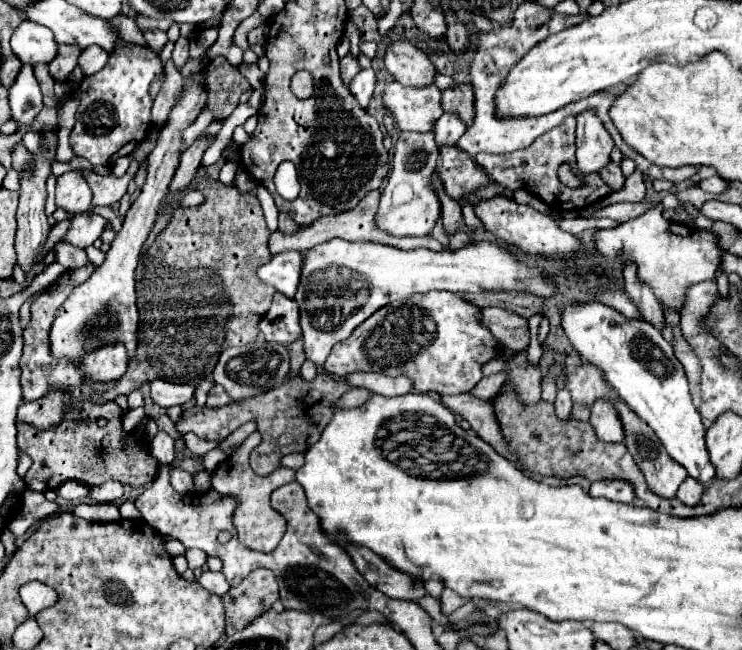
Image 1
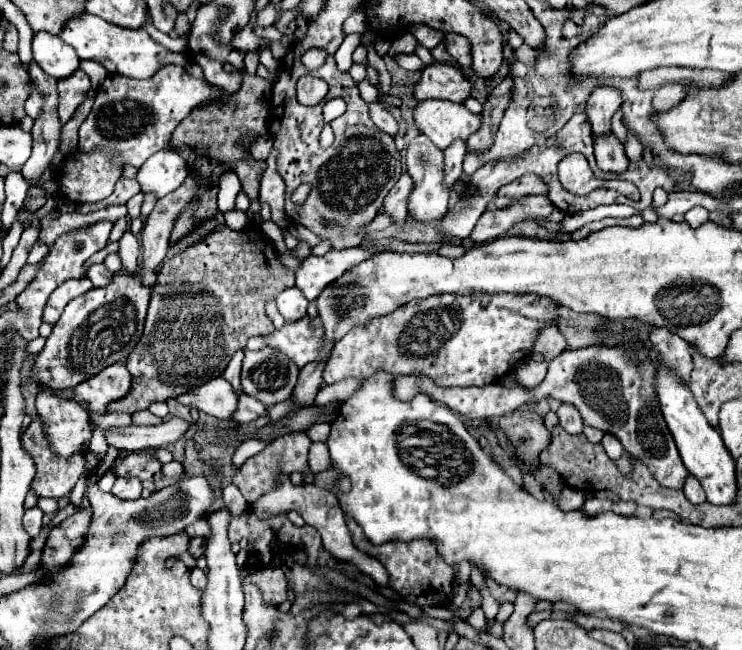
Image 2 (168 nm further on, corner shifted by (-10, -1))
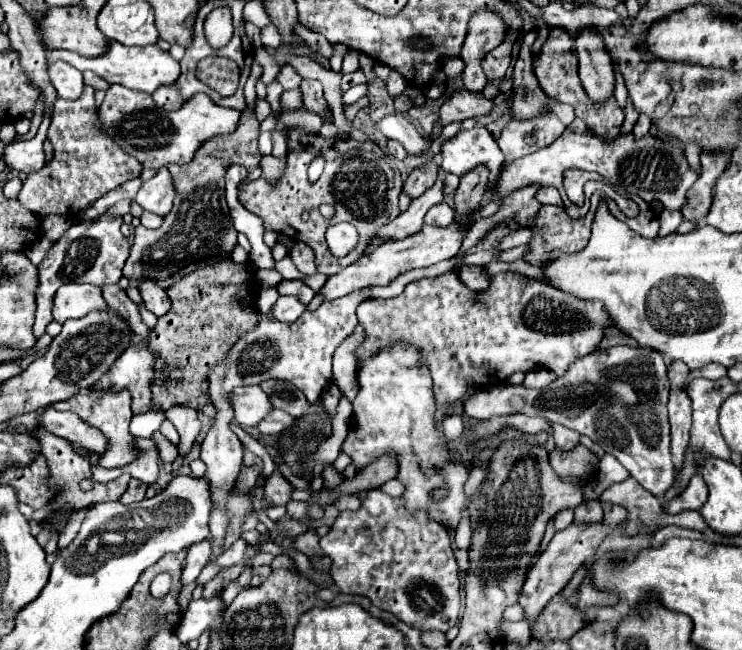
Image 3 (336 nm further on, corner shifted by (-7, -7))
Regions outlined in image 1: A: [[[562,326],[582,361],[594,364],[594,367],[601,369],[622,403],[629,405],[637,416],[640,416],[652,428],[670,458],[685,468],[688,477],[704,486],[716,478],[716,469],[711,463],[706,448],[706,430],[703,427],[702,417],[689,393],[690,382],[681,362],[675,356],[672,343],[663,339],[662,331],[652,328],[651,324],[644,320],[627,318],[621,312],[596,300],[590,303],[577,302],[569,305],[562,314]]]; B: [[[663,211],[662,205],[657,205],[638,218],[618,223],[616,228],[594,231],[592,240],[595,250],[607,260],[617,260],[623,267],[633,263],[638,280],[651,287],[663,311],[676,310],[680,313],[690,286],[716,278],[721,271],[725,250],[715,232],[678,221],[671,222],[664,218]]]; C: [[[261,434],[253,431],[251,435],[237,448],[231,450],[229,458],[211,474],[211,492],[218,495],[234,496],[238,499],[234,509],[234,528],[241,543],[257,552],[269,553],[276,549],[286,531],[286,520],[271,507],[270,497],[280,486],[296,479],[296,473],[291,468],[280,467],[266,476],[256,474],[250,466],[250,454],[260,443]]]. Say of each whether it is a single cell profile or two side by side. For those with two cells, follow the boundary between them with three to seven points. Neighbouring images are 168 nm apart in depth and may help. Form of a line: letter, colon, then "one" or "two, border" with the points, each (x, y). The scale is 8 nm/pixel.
A: one
B: one
C: one

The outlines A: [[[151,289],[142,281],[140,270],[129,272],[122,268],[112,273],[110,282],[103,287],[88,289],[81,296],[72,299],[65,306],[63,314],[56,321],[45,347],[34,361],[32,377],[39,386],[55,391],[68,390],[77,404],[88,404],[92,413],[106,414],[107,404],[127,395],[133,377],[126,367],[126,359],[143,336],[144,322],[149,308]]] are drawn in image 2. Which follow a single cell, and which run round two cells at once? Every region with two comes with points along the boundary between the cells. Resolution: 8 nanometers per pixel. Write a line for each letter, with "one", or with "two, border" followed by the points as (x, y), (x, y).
A: two, border (125, 362), (117, 361), (108, 364), (92, 376), (81, 381), (72, 391)

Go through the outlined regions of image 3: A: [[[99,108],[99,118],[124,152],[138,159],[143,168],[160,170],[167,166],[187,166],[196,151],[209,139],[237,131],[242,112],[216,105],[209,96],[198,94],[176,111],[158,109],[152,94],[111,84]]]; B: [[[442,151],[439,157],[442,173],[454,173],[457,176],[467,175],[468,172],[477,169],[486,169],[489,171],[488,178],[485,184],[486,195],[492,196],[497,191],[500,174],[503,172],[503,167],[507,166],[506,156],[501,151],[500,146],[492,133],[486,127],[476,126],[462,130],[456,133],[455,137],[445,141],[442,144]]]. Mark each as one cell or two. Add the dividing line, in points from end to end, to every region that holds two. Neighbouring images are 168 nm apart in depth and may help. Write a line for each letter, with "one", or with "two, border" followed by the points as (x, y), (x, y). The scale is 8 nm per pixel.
A: one
B: one

